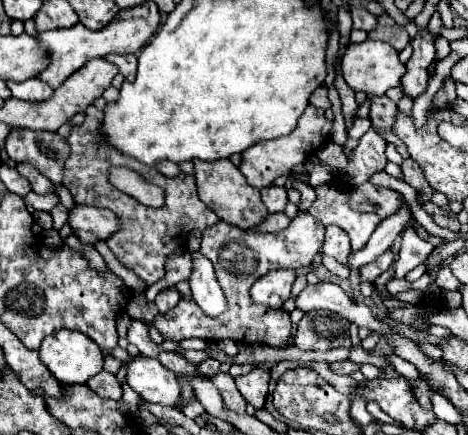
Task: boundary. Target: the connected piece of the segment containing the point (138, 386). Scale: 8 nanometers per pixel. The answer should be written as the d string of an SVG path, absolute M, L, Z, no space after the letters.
M136 356L128 364L128 384L134 392L138 392L146 402L178 406L180 404L180 384L174 372L166 370L158 360Z

